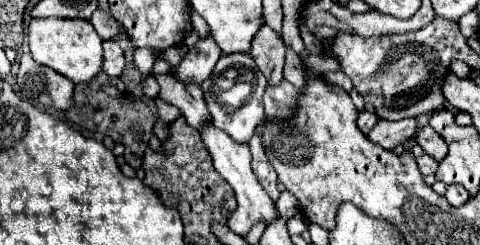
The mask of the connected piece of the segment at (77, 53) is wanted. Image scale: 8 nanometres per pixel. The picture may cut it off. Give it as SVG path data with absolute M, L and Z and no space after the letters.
M32 19L28 25L28 43L36 63L58 71L74 83L90 81L102 71L102 39L86 19Z

